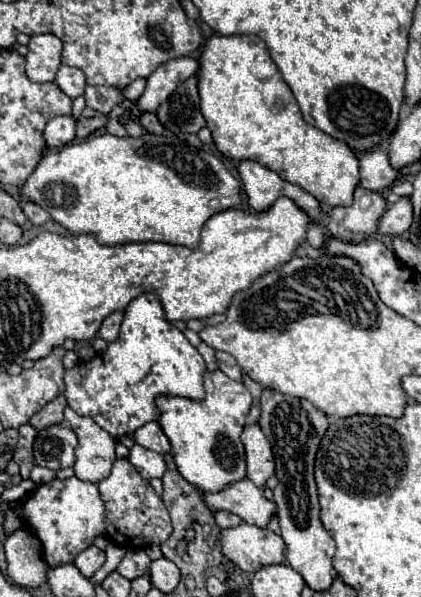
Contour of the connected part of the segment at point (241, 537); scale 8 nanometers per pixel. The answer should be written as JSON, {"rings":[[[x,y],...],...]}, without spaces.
{"rings":[[[240,523],[238,527],[220,533],[224,557],[236,563],[242,571],[254,573],[256,569],[272,563],[284,563],[284,541],[270,529],[256,529],[254,525]]]}

